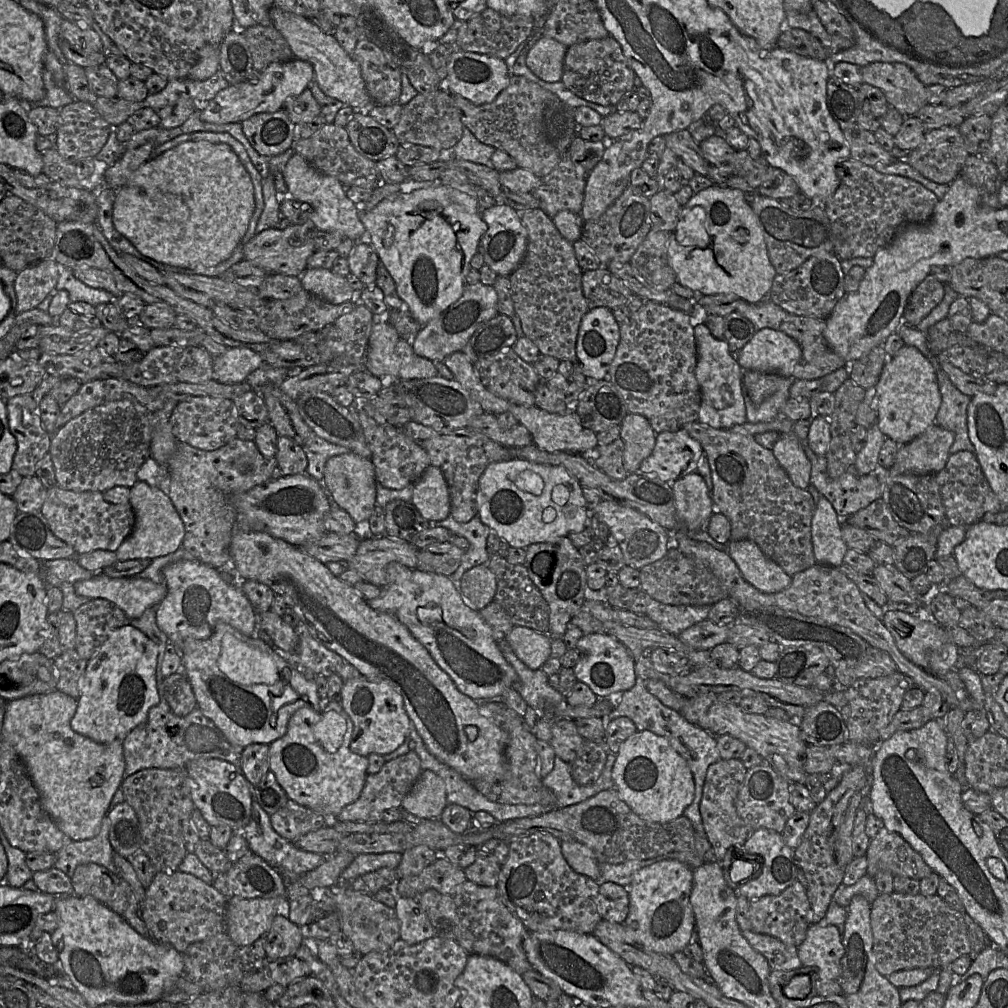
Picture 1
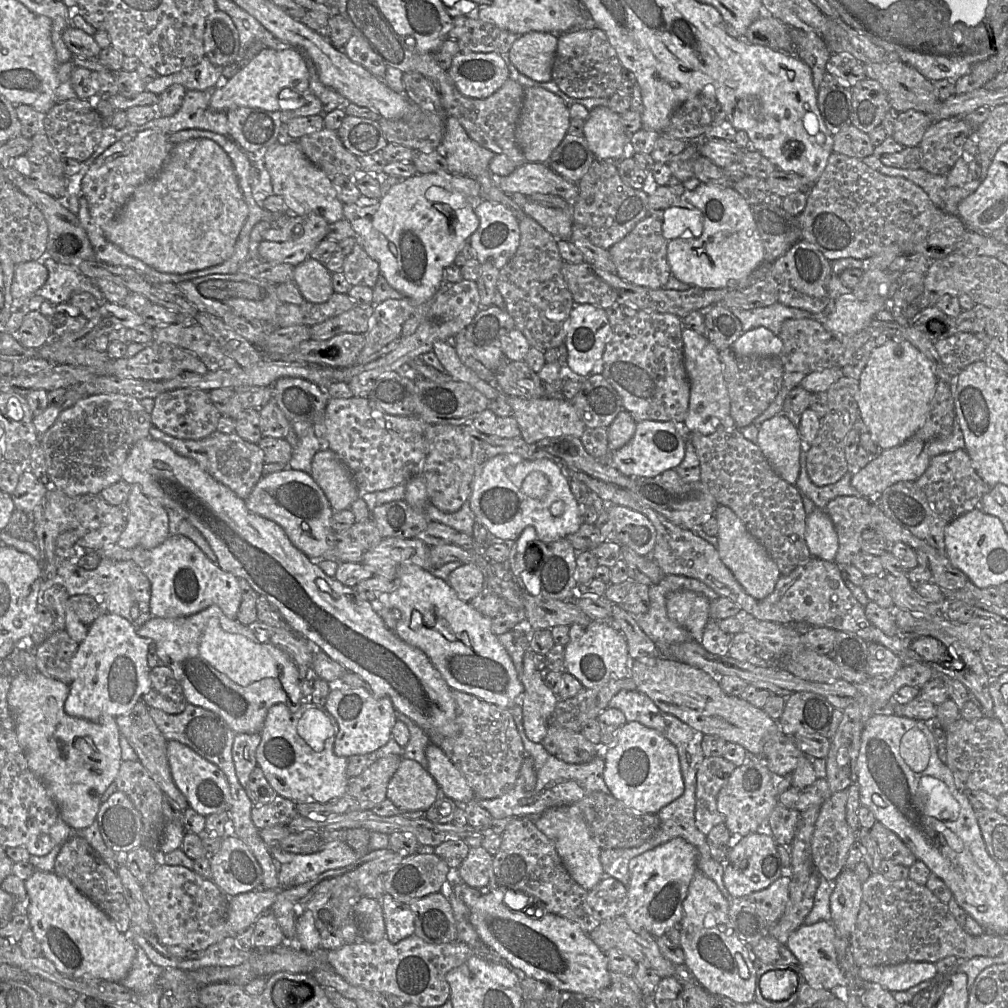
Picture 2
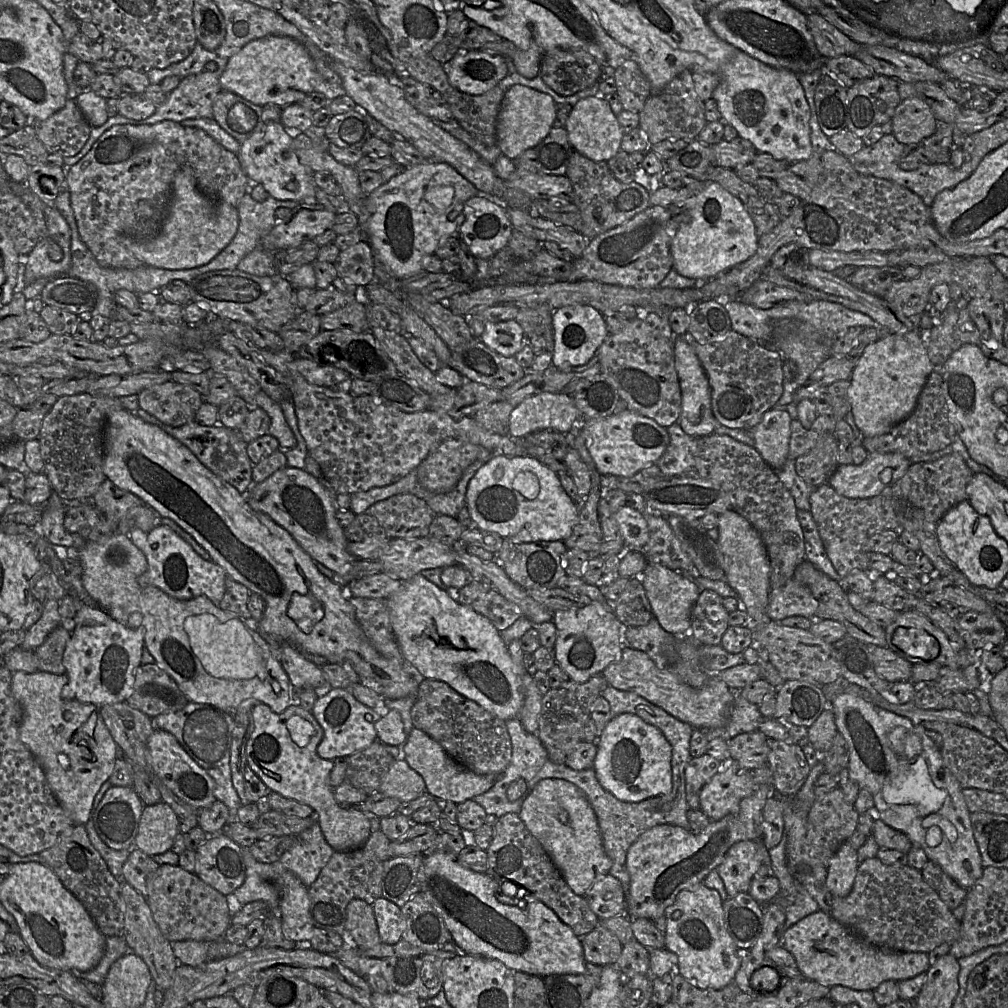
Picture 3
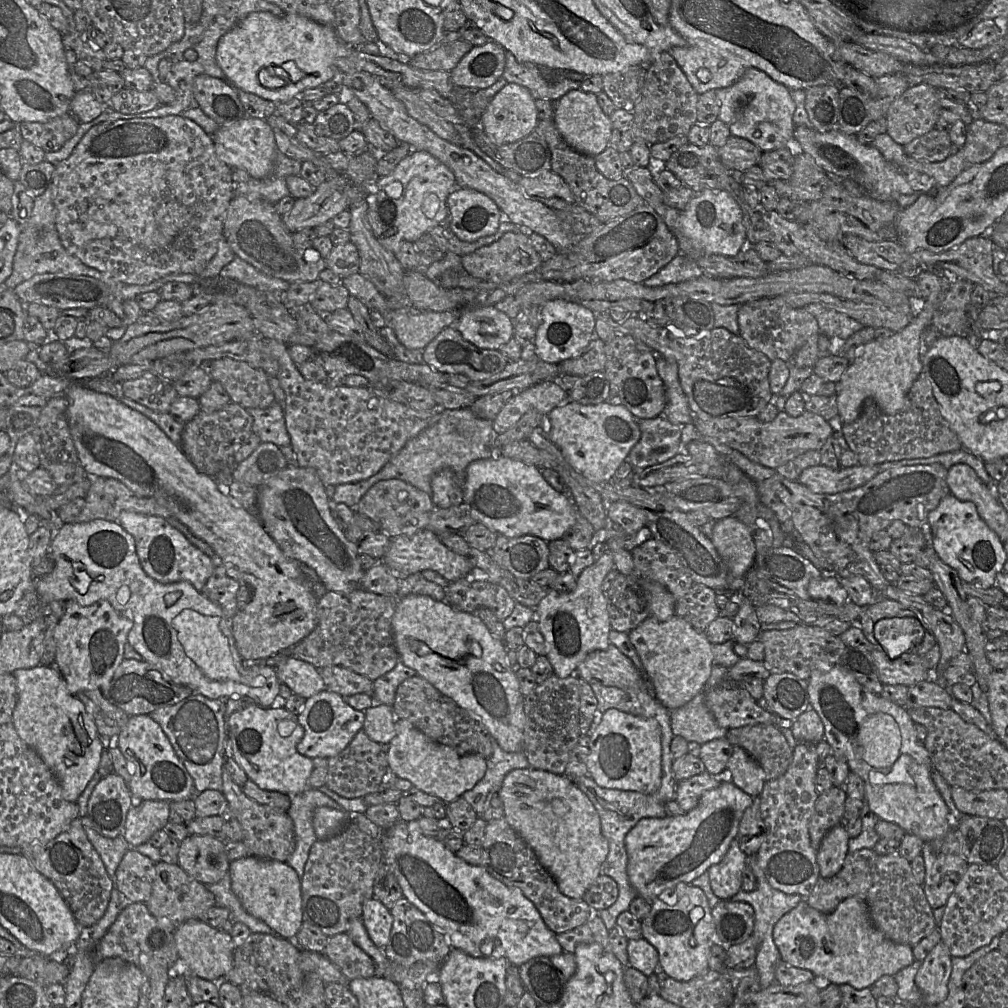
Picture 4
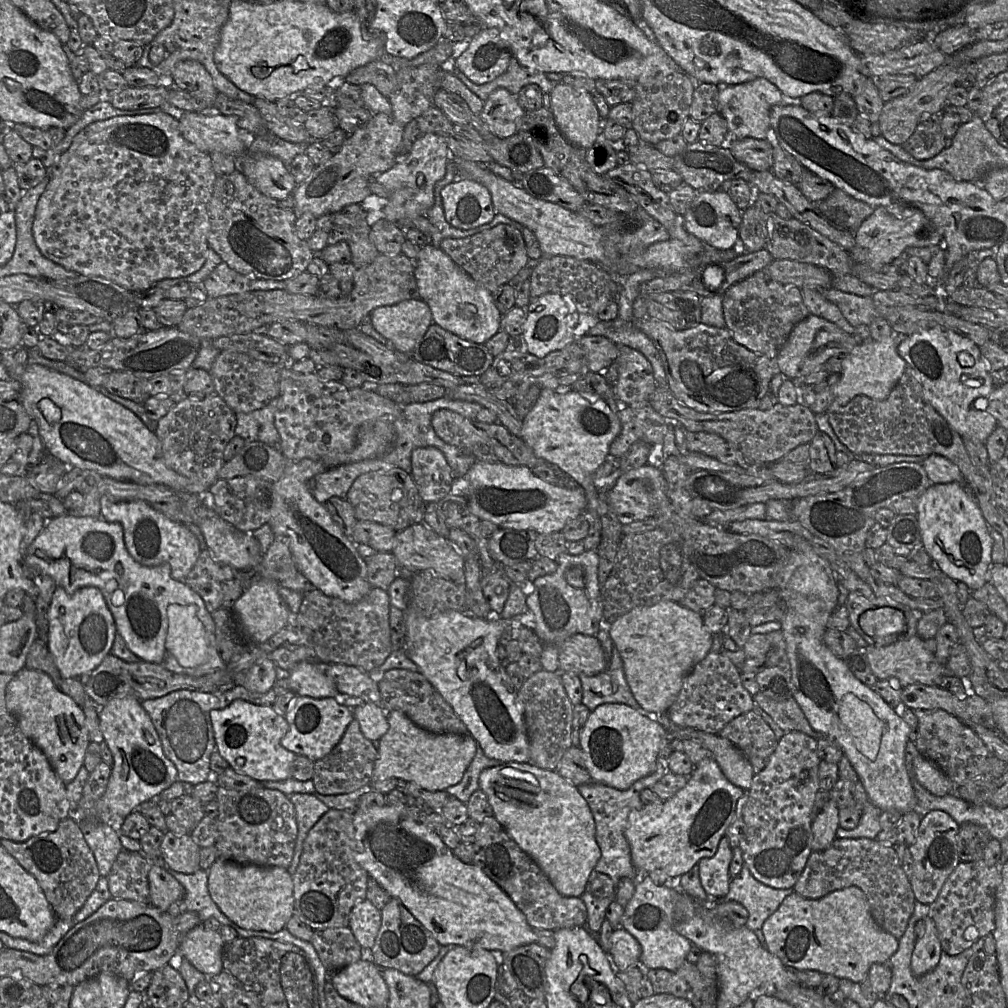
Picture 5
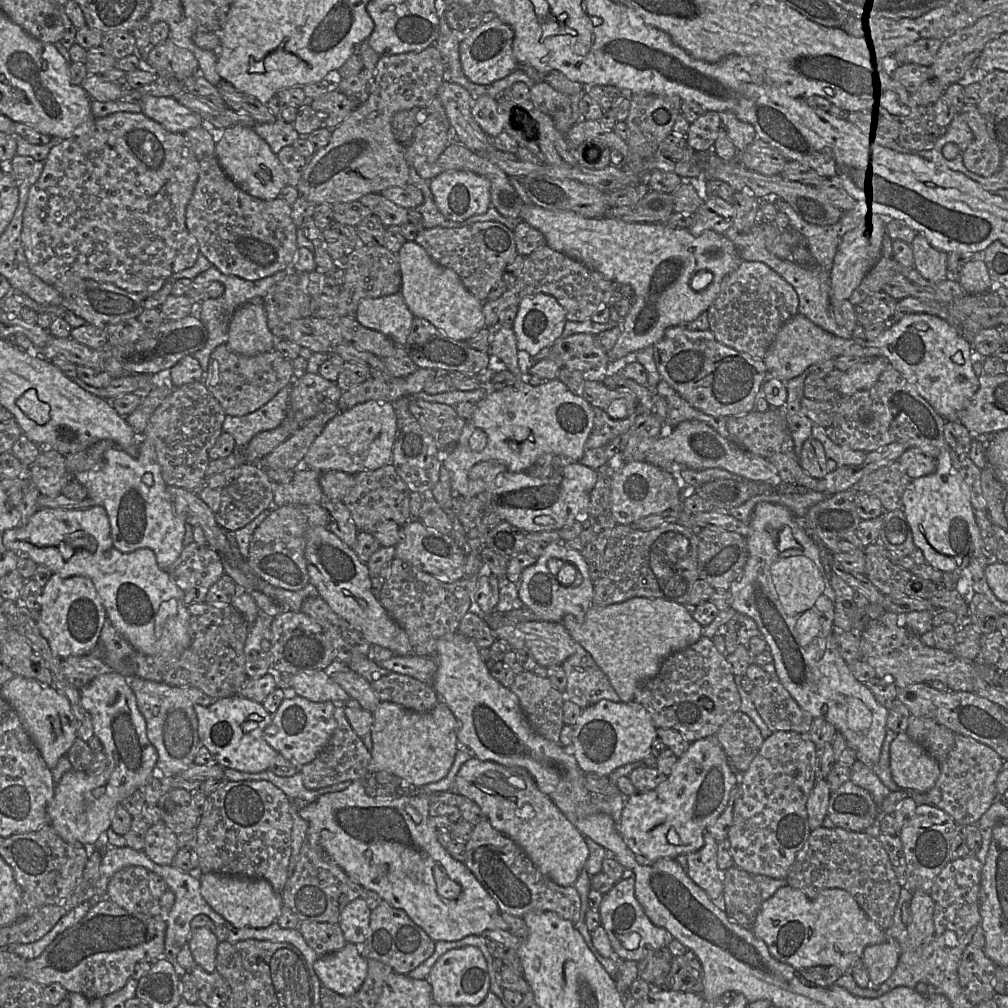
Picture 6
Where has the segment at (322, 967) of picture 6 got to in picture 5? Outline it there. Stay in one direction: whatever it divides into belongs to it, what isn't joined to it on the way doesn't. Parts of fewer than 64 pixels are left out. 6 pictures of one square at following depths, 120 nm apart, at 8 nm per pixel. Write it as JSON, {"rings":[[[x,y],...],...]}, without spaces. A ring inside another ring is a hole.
{"rings":[[[362,958],[330,972],[329,981],[345,999],[363,1007],[385,1007],[389,989],[381,970],[369,958]]]}

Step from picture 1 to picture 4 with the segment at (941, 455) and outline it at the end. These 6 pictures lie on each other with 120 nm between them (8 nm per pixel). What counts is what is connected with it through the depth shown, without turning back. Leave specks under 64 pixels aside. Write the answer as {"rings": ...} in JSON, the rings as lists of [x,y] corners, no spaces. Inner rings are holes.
{"rings":[[[818,465],[803,470],[797,481],[815,493],[836,494],[856,489],[880,472],[878,465],[857,465],[837,470]]]}

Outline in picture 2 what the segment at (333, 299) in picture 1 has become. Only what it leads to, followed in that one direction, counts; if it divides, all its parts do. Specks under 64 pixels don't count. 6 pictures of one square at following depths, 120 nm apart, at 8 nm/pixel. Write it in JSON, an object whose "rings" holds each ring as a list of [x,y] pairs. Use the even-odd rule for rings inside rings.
{"rings":[[[308,258],[295,267],[293,281],[307,302],[324,303],[334,293],[331,275],[325,264]]]}

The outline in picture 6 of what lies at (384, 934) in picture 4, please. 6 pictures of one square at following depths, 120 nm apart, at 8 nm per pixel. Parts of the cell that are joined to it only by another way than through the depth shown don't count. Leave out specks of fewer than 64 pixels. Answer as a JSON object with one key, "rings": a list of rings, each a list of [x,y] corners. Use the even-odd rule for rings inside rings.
{"rings":[[[361,897],[344,907],[338,925],[347,943],[362,944],[365,941],[369,930],[370,914],[371,910]]]}

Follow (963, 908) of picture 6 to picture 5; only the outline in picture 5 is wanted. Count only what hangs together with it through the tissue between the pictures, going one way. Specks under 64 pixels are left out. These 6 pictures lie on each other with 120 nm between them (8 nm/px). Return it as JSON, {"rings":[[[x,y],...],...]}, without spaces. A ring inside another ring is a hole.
{"rings":[[[983,859],[960,862],[943,884],[937,899],[929,905],[942,951],[957,955],[995,929],[995,896],[1002,880],[1000,866],[988,865]]]}

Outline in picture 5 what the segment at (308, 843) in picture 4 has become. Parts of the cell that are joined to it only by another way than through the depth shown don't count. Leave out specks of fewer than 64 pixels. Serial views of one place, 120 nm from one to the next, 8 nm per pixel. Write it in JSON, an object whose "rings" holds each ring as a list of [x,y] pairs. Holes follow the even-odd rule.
{"rings":[[[294,793],[287,797],[294,806],[298,828],[293,858],[287,868],[292,875],[299,865],[303,844],[309,831],[330,808],[310,794]]]}

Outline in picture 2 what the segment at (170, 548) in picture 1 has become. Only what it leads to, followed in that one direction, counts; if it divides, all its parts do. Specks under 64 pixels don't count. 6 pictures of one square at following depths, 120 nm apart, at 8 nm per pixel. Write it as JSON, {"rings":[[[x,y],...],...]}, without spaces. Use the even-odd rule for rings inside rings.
{"rings":[[[139,484],[130,485],[132,489],[127,501],[128,520],[117,544],[127,549],[137,546],[146,549],[155,548],[170,536],[168,510],[163,505],[147,496]]]}

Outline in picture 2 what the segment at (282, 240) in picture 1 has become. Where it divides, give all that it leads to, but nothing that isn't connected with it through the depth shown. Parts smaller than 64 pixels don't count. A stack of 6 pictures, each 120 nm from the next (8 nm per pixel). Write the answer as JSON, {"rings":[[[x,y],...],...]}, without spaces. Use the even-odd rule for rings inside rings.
{"rings":[[[317,214],[295,215],[283,227],[271,227],[262,236],[258,257],[267,262],[286,263],[294,267],[310,258],[317,244],[326,236],[328,222]]]}

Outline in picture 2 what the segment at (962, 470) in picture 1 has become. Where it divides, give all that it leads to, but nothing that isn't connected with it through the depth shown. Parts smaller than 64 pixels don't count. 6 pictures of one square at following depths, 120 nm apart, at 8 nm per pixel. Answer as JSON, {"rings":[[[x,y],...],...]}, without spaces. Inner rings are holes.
{"rings":[[[965,450],[932,457],[927,469],[915,481],[915,484],[926,495],[932,510],[946,523],[979,508],[982,497],[990,489],[976,472],[971,458]]]}

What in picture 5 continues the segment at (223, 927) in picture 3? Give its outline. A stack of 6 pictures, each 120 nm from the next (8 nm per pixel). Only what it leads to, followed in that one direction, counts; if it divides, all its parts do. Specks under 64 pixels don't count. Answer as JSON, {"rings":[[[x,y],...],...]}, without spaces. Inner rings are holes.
{"rings":[[[151,864],[149,870],[150,904],[162,911],[180,901],[185,889],[182,884],[165,868]]]}

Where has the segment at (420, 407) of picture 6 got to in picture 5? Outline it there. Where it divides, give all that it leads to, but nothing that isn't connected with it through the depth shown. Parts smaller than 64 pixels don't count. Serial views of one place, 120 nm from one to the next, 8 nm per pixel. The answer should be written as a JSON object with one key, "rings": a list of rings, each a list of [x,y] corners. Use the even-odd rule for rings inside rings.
{"rings":[[[439,409],[431,419],[436,434],[446,443],[471,453],[478,461],[501,462],[507,465],[526,466],[530,469],[539,465],[554,465],[537,457],[533,450],[520,438],[509,432],[500,423],[487,424],[468,419],[448,409]]]}

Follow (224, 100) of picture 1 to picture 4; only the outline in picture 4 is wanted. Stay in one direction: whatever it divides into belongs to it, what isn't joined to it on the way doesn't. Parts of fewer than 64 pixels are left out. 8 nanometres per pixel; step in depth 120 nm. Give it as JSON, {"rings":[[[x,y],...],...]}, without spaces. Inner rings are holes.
{"rings":[[[253,12],[239,21],[219,40],[216,62],[226,81],[237,89],[255,94],[275,104],[286,103],[299,97],[305,90],[317,88],[331,80],[335,74],[335,59],[339,43],[335,28],[322,25],[296,14],[275,16],[270,12]]]}

